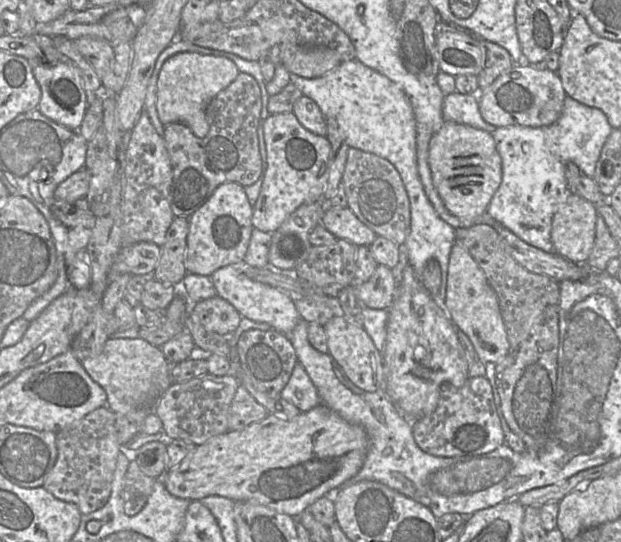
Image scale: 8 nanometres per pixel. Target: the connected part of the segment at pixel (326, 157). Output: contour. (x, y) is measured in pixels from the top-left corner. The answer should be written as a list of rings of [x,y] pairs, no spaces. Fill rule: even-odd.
[[[293,113],[270,114],[263,122],[267,167],[256,202],[252,225],[273,233],[301,205],[322,200],[330,174],[331,143],[304,128]]]

